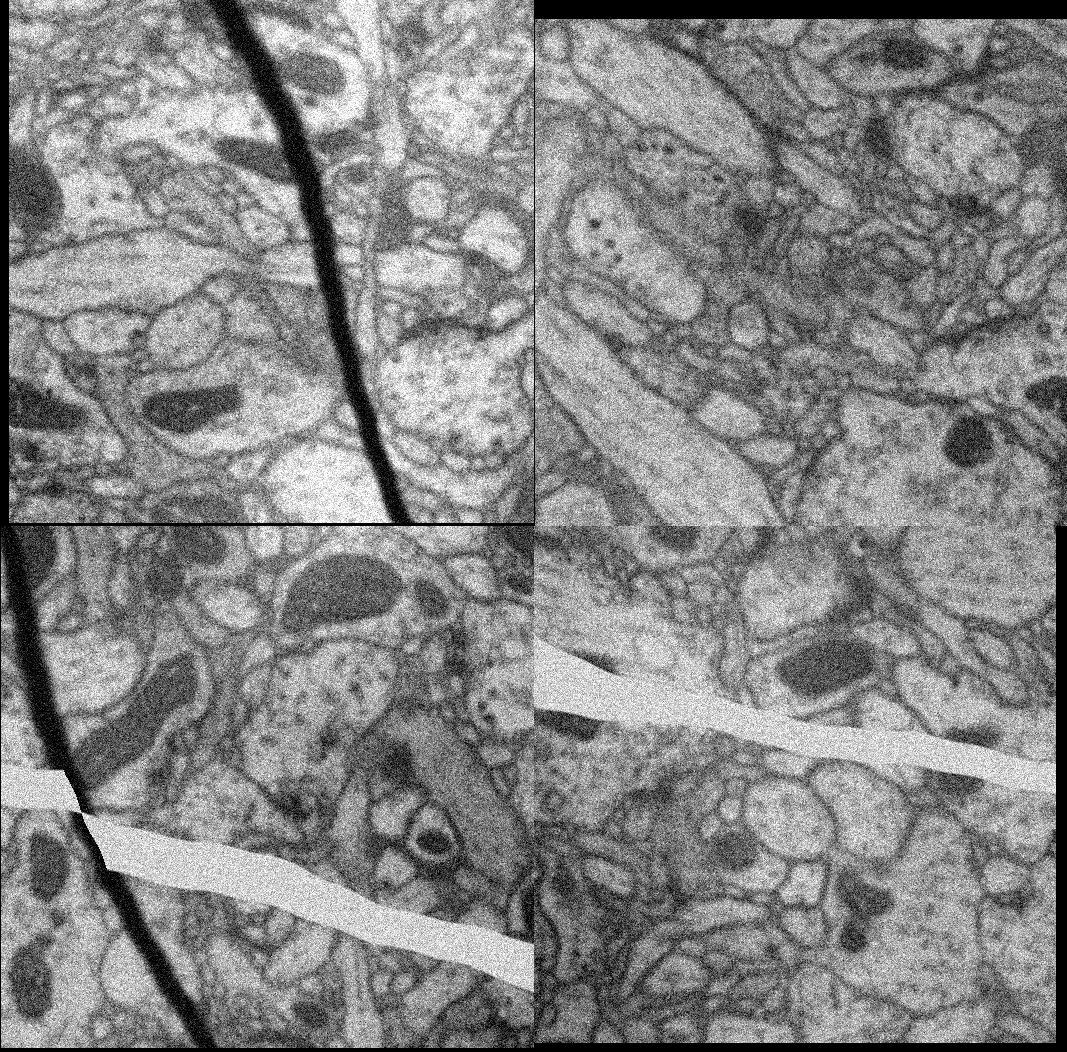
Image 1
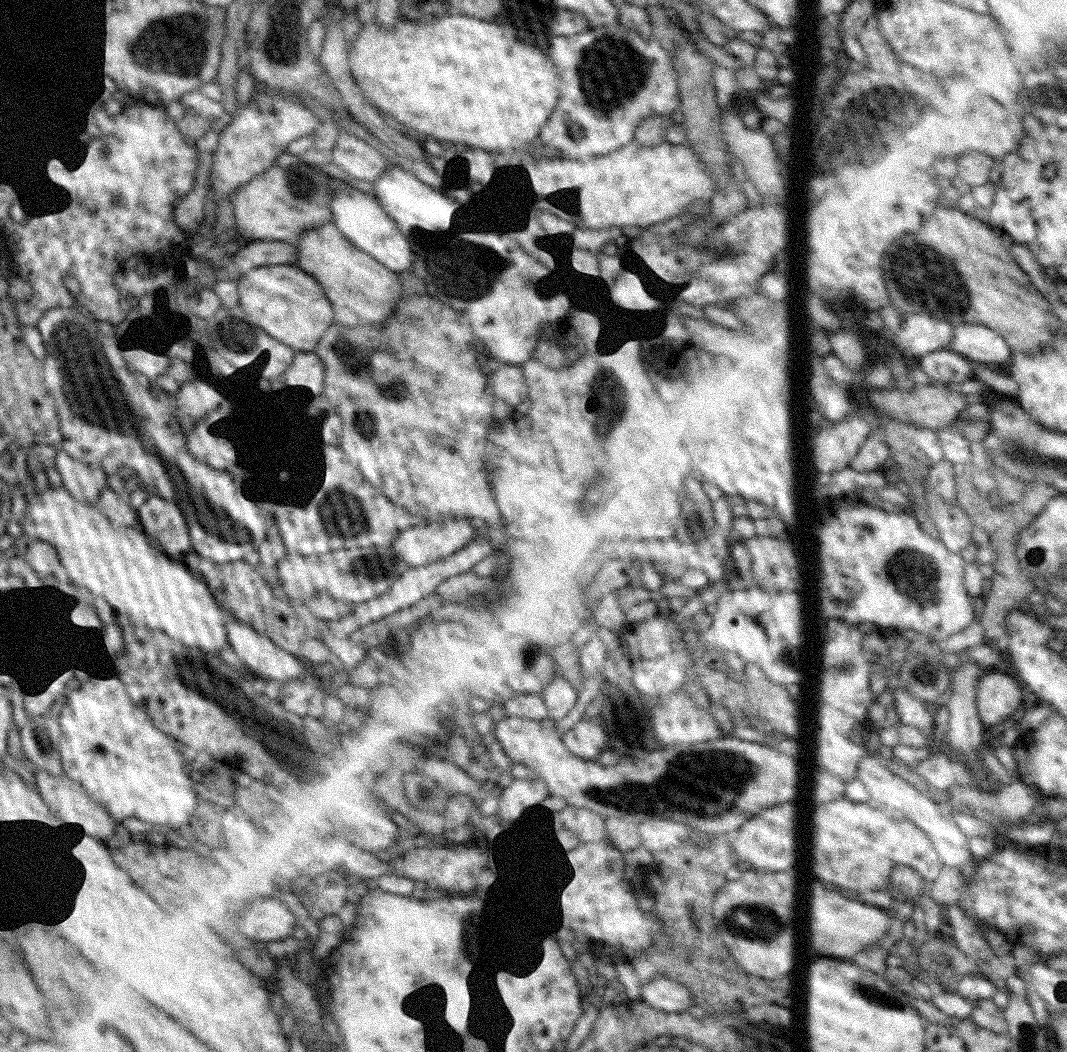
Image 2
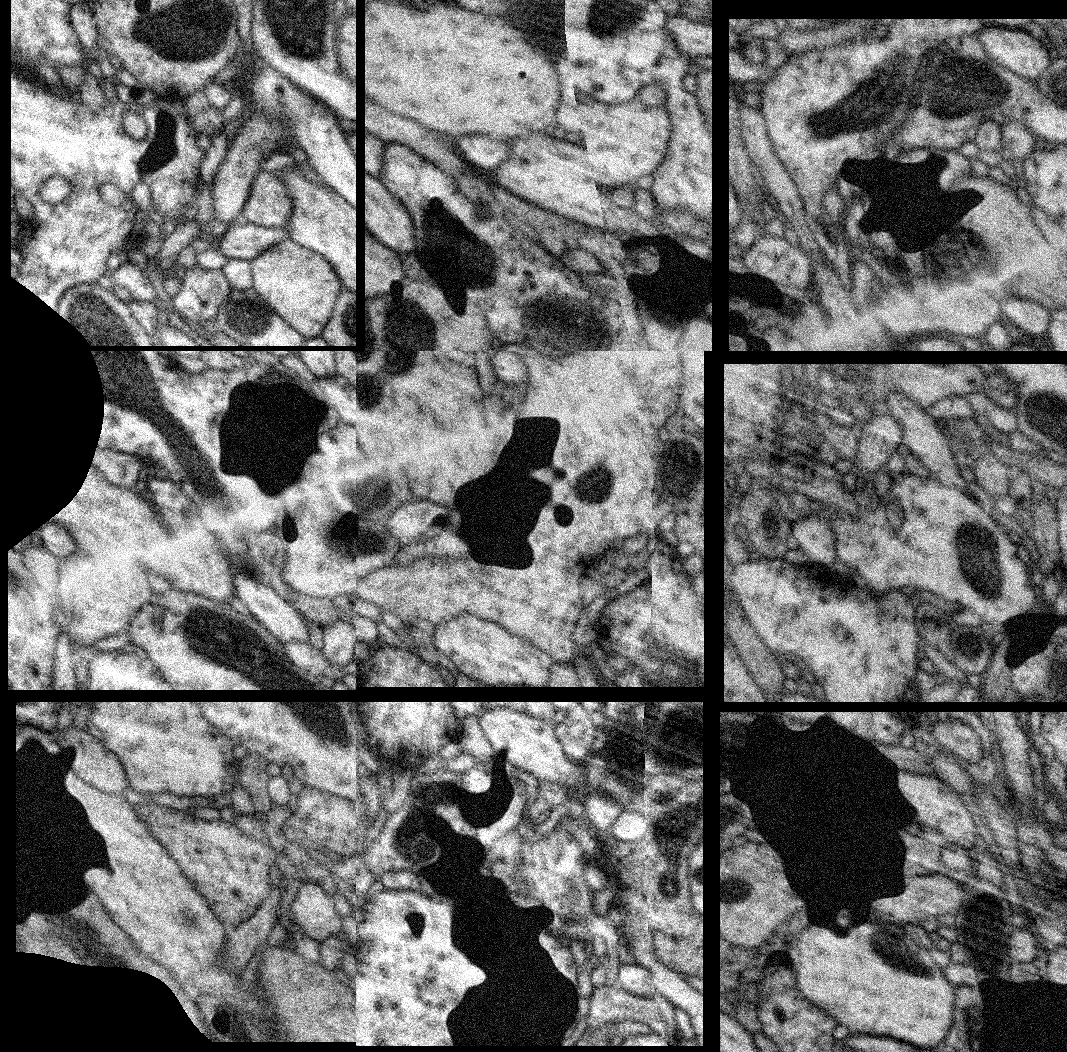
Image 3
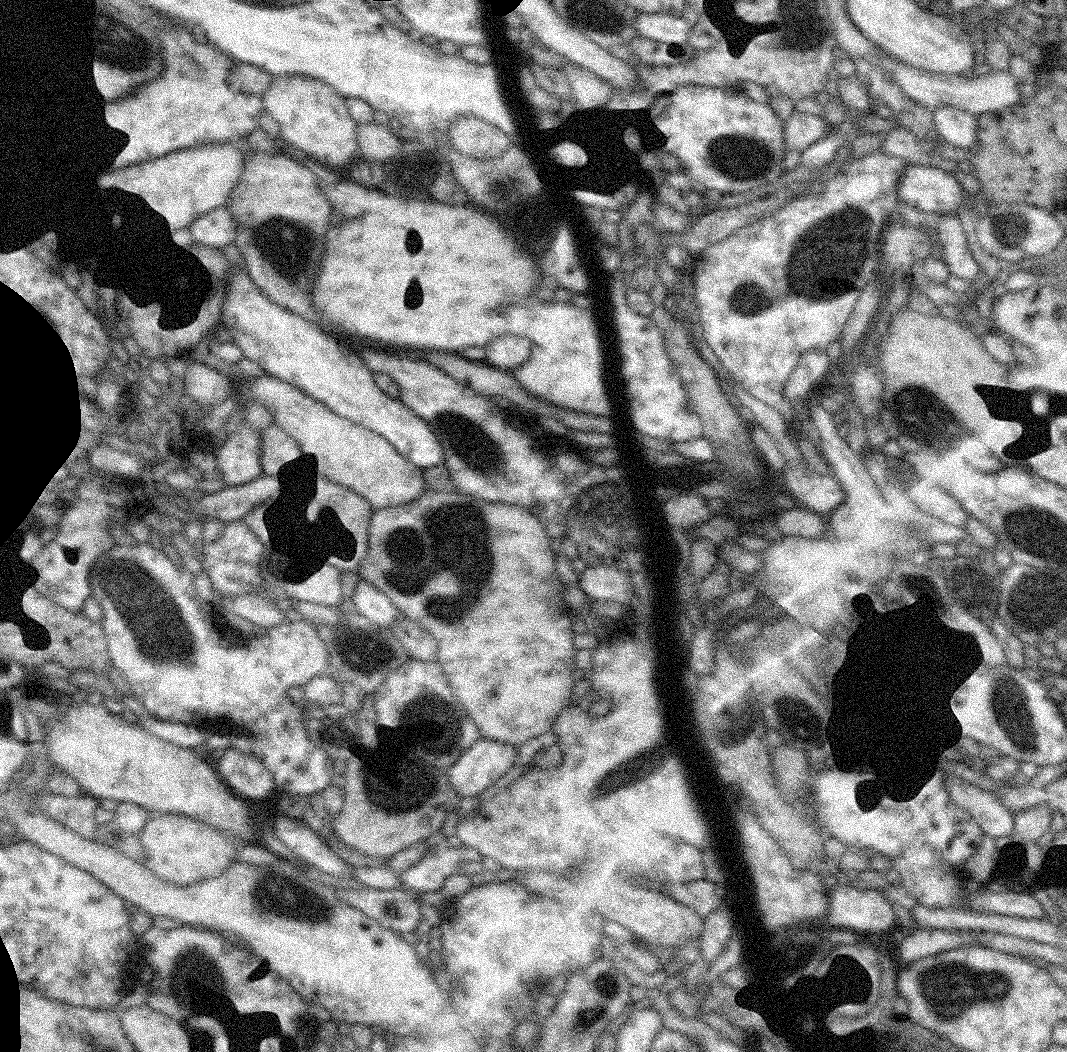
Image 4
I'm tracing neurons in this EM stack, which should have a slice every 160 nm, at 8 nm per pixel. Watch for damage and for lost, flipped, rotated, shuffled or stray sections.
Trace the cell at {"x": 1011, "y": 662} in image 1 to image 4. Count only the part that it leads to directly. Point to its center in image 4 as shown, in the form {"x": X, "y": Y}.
{"x": 504, "y": 353}

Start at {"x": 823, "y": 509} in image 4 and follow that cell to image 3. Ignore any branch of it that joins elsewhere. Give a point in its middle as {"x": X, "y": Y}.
{"x": 963, "y": 311}

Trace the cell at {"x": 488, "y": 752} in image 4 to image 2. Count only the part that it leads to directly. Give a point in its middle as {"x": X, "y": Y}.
{"x": 417, "y": 546}

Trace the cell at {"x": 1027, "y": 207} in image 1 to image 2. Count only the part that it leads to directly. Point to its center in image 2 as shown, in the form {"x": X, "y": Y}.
{"x": 559, "y": 697}

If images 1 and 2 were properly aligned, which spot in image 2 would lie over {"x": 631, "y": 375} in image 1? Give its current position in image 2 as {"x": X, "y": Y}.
{"x": 123, "y": 883}

